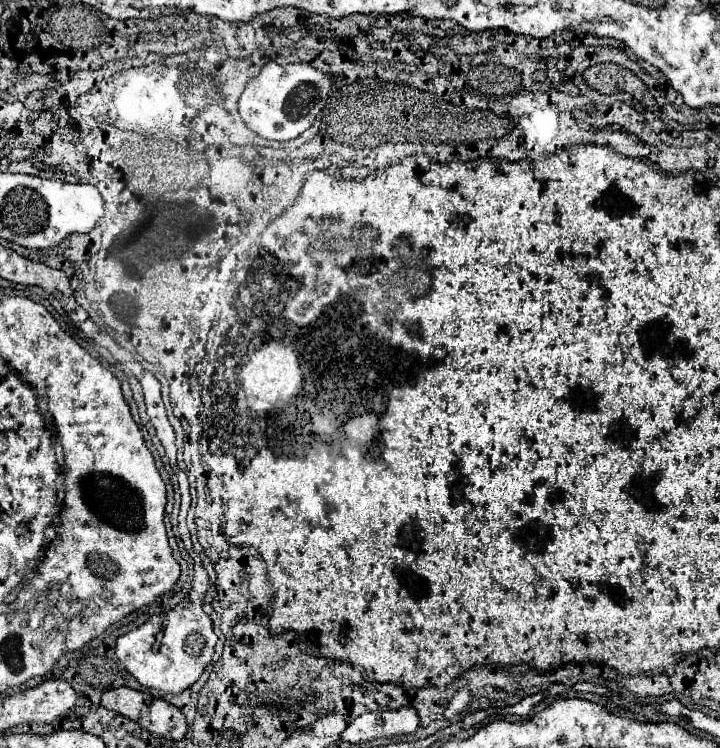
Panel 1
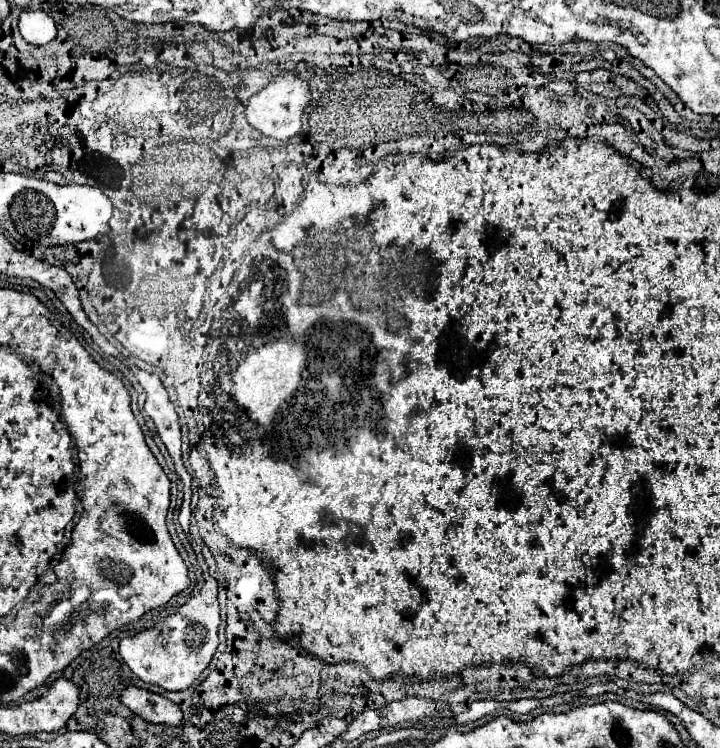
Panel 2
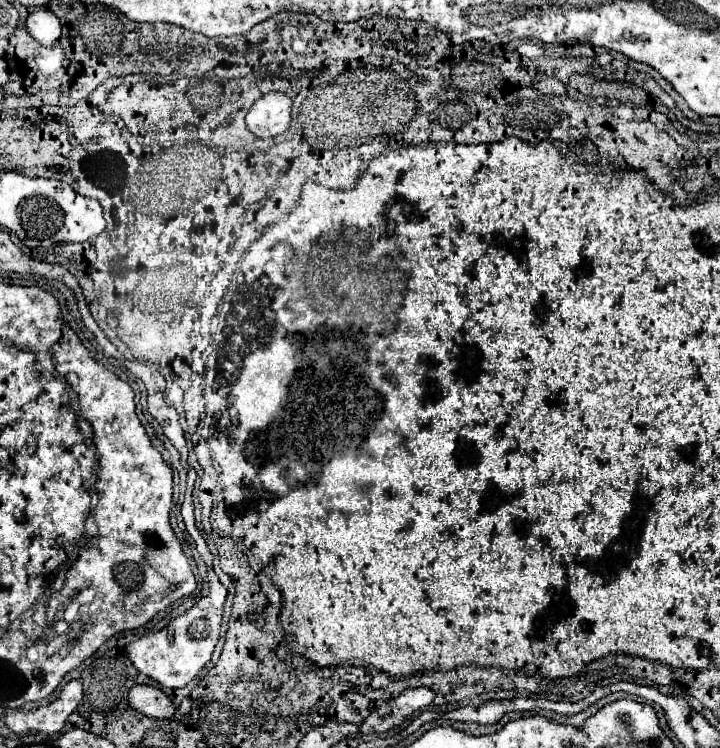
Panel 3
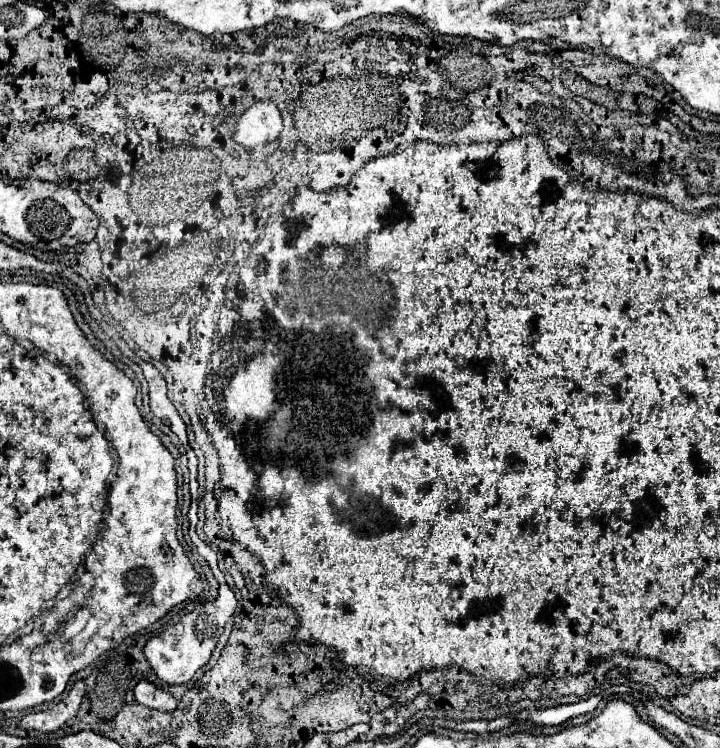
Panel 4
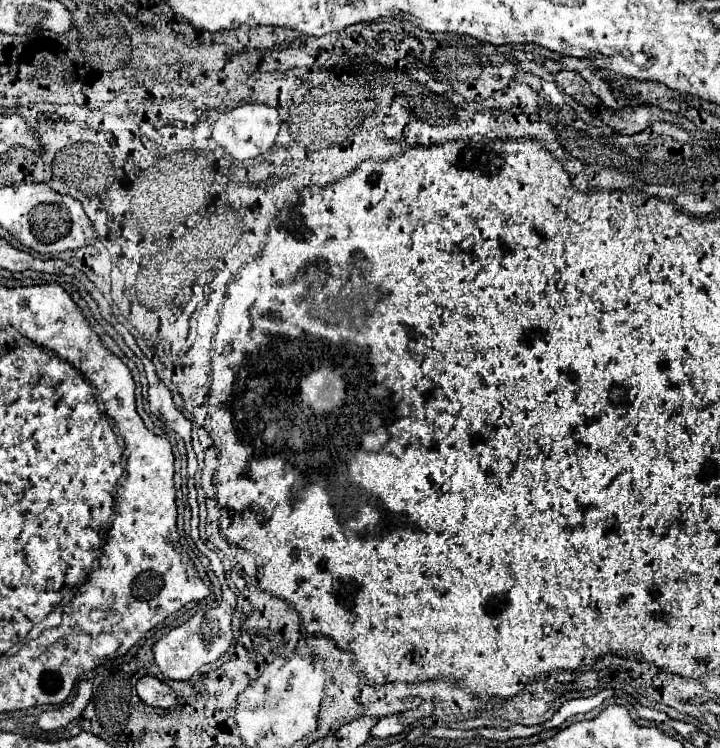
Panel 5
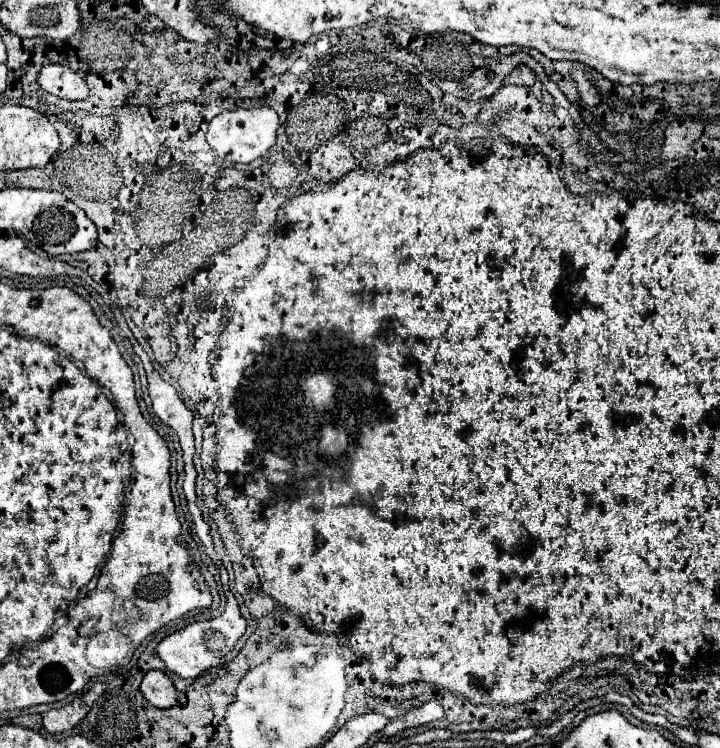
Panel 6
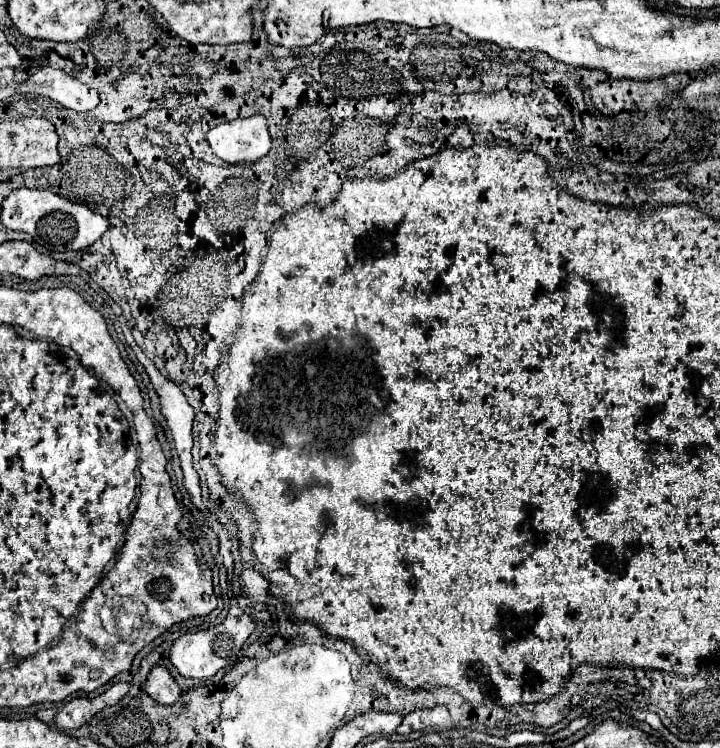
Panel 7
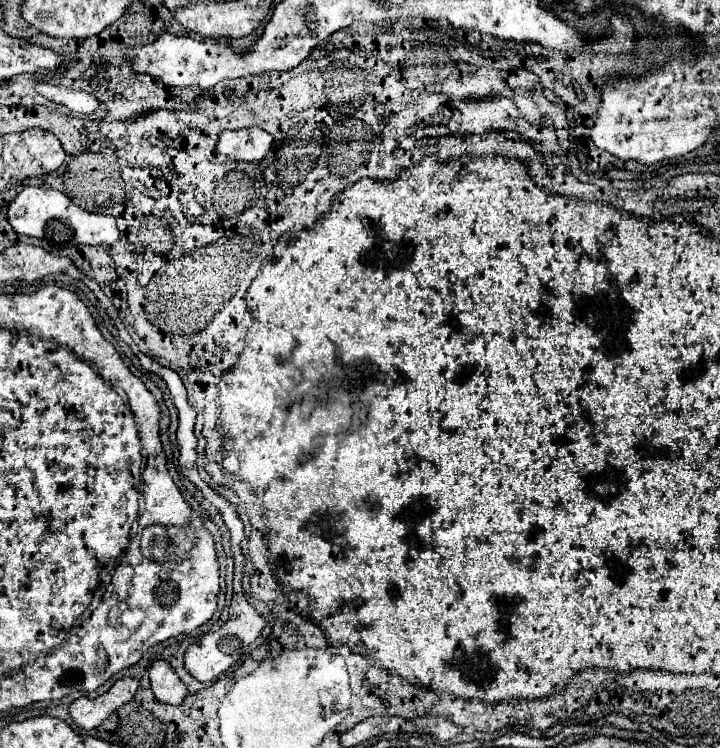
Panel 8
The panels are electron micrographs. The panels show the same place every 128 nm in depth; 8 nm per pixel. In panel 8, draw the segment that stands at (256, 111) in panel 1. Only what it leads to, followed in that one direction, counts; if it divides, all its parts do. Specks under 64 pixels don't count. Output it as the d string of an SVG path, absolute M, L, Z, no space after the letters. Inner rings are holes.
M242 128L242 130L224 130L218 136L216 150L230 160L258 162L262 160L272 146L274 138L262 128Z

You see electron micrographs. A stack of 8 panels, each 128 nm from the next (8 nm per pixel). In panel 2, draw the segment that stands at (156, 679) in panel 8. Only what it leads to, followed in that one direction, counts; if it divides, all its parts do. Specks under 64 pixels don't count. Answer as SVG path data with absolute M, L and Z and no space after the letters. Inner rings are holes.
M130 686L118 698L130 712L136 716L164 726L180 726L182 724L182 710L178 704L162 698L156 692Z

